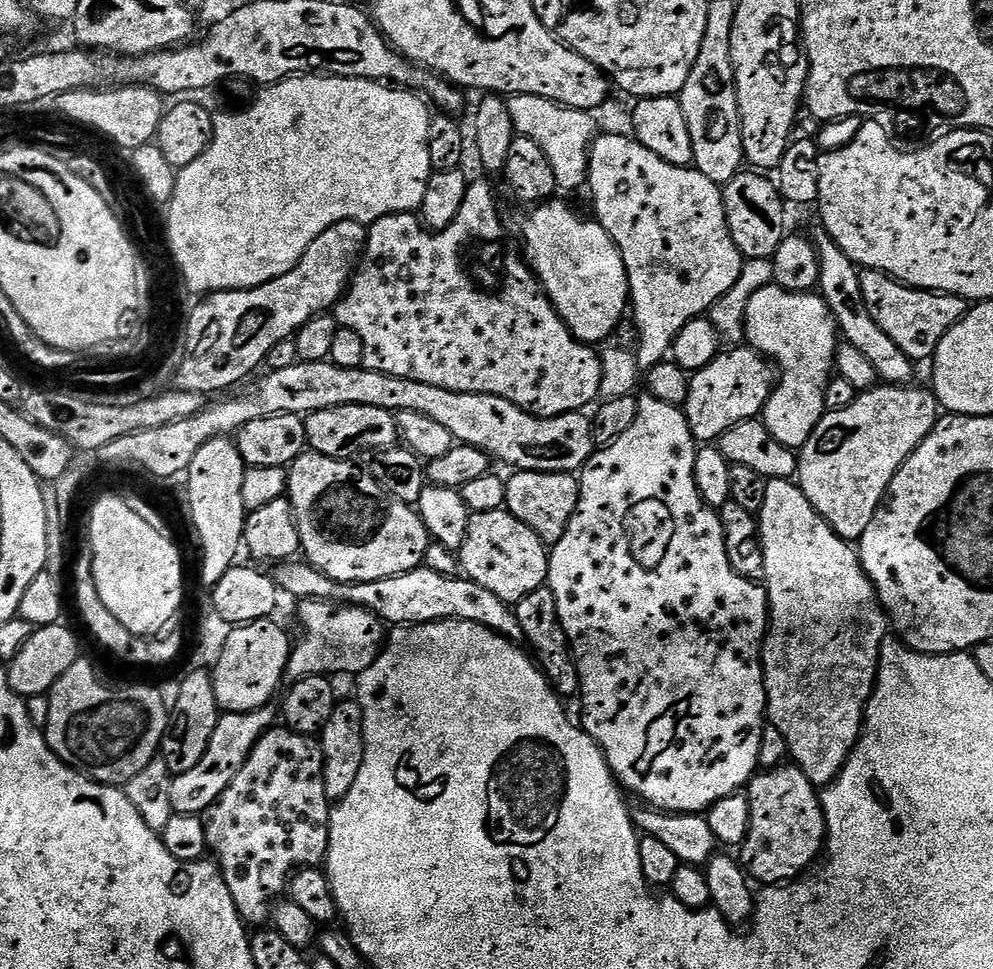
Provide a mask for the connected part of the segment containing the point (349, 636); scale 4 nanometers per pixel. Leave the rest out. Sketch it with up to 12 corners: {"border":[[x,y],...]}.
{"border":[[326,600],[299,607],[305,632],[289,681],[349,672],[379,658],[386,625],[370,610]]}

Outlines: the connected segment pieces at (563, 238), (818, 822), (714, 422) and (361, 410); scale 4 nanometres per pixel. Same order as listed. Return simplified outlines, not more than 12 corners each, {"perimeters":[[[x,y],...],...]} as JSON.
{"perimeters":[[[556,199],[522,256],[562,322],[600,346],[629,311],[628,271],[595,219]],[[801,768],[747,785],[738,852],[760,886],[800,879],[828,834],[822,796]],[[751,346],[691,373],[683,409],[698,442],[757,419],[773,365]],[[338,406],[304,417],[308,448],[335,460],[398,440],[395,415]]]}

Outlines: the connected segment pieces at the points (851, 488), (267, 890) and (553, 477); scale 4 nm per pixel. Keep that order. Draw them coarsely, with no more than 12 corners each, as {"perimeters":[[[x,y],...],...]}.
{"perimeters":[[[877,386],[825,411],[802,494],[858,542],[938,401]],[[273,726],[203,817],[245,925],[327,861],[312,734]],[[513,471],[504,508],[545,546],[580,501],[567,472]]]}

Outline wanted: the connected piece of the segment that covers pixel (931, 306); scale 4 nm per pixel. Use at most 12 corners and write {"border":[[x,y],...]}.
{"border":[[861,271],[862,298],[890,342],[931,361],[970,307],[962,296]]}

